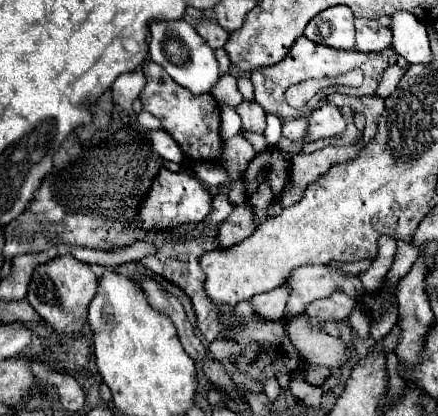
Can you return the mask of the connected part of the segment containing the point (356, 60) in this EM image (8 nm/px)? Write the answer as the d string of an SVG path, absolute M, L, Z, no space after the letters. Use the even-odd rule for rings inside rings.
M299 37L295 41L295 45L291 47L291 51L287 53L287 57L273 65L273 67L265 67L265 69L257 69L251 73L251 81L253 81L253 87L255 87L255 101L267 111L267 113L273 113L273 115L281 115L285 119L295 119L295 117L307 117L313 109L317 109L317 105L331 93L347 93L347 95L373 95L375 89L377 89L377 83L381 79L381 73L389 67L389 65L395 65L397 61L397 53L395 49L385 49L383 53L361 53L357 49L351 49L351 51L343 51L343 49L333 49L333 47L325 47L325 45L319 45L319 43L313 43L309 41L307 37ZM351 69L363 69L365 73L365 81L361 87L357 89L351 89L351 87L327 87L327 89L321 89L305 107L301 109L293 109L287 105L285 101L285 91L291 87L291 85L297 85L301 81L307 81L307 79L329 79L329 77L337 77L341 73L347 73Z

